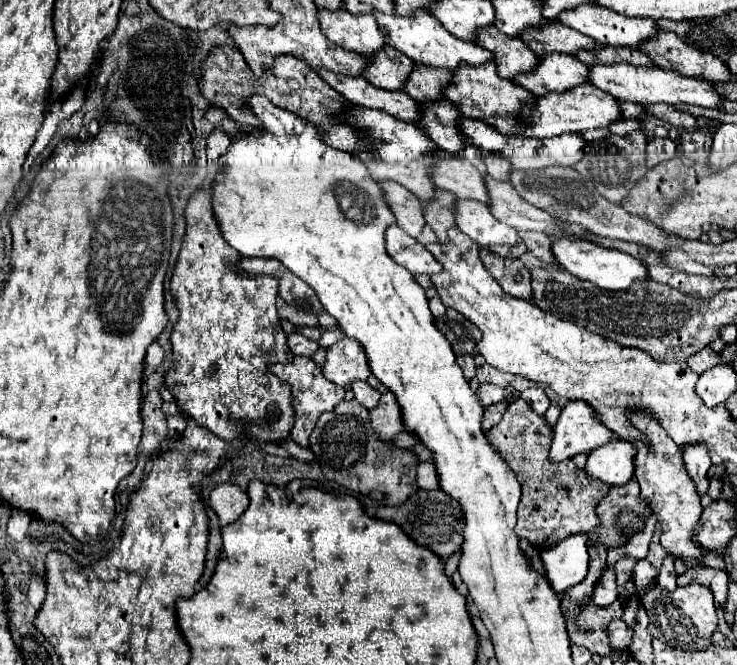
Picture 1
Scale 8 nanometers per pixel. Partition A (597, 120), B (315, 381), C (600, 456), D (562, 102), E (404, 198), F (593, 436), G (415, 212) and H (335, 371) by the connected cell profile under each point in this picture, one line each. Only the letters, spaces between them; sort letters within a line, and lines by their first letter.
A D
B
C
E G
F
H

